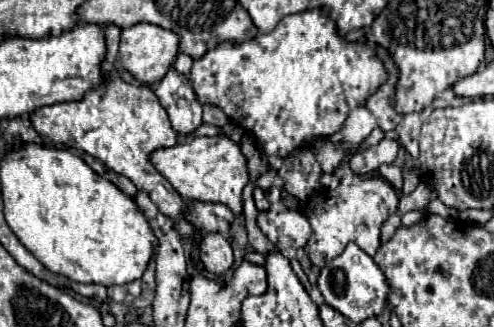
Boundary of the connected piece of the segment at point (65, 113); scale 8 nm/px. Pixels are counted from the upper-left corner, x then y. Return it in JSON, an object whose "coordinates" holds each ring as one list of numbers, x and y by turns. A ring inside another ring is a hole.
{"coordinates":[[117,26,103,28,103,36,107,42,105,60,101,64,103,82,99,86,93,86,93,92,85,92,81,100,57,102,53,106,43,106,35,110,31,114,33,128,43,138,49,138,51,142,61,146,69,146,77,150,81,148,83,152,101,160,109,170,115,170,117,174,127,176,139,190,145,190,149,194,149,198,157,204,157,208,165,216,169,216,175,222,181,238,189,238,195,228,183,216,185,200,149,162,149,156,153,150,177,144,177,132,173,132,167,112,159,104,153,90,147,86,137,86,121,80,121,74,115,70,119,34,121,34,121,28]]}

